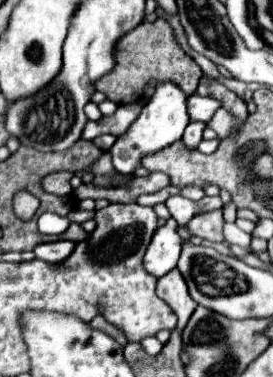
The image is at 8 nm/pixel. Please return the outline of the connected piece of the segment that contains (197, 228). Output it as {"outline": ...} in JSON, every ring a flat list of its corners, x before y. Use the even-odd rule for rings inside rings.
{"outline":[[221,209,195,216,187,229,191,236,201,237,209,242,223,242,224,219]]}

